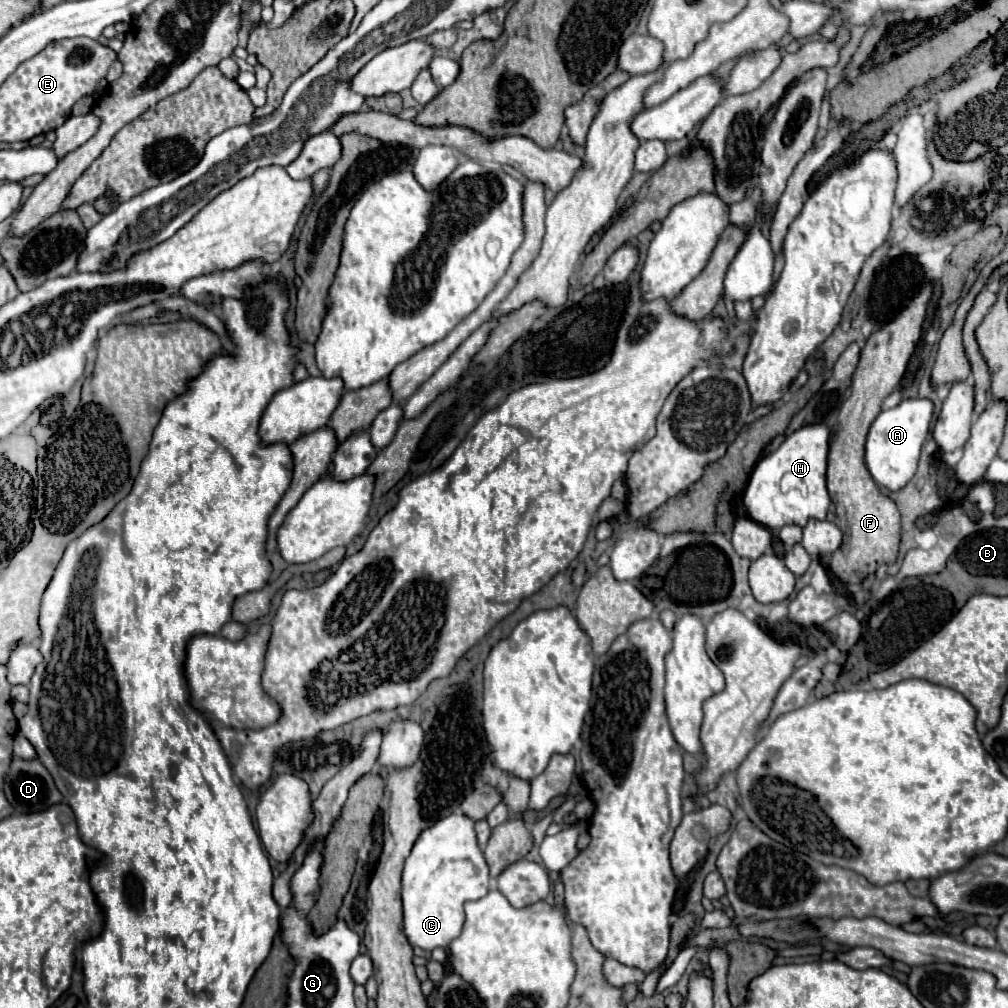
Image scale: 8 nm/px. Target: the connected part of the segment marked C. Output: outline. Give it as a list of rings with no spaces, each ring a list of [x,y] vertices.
[[[450,814],[446,818],[436,820],[430,828],[422,830],[422,834],[414,842],[414,848],[404,864],[404,874],[402,874],[404,934],[408,936],[410,944],[424,948],[424,950],[434,950],[436,946],[446,948],[450,944],[450,940],[454,940],[462,932],[464,902],[486,896],[486,892],[490,888],[492,888],[490,870],[488,870],[484,854],[478,846],[478,840],[476,840],[474,820],[470,820],[464,814]]]

